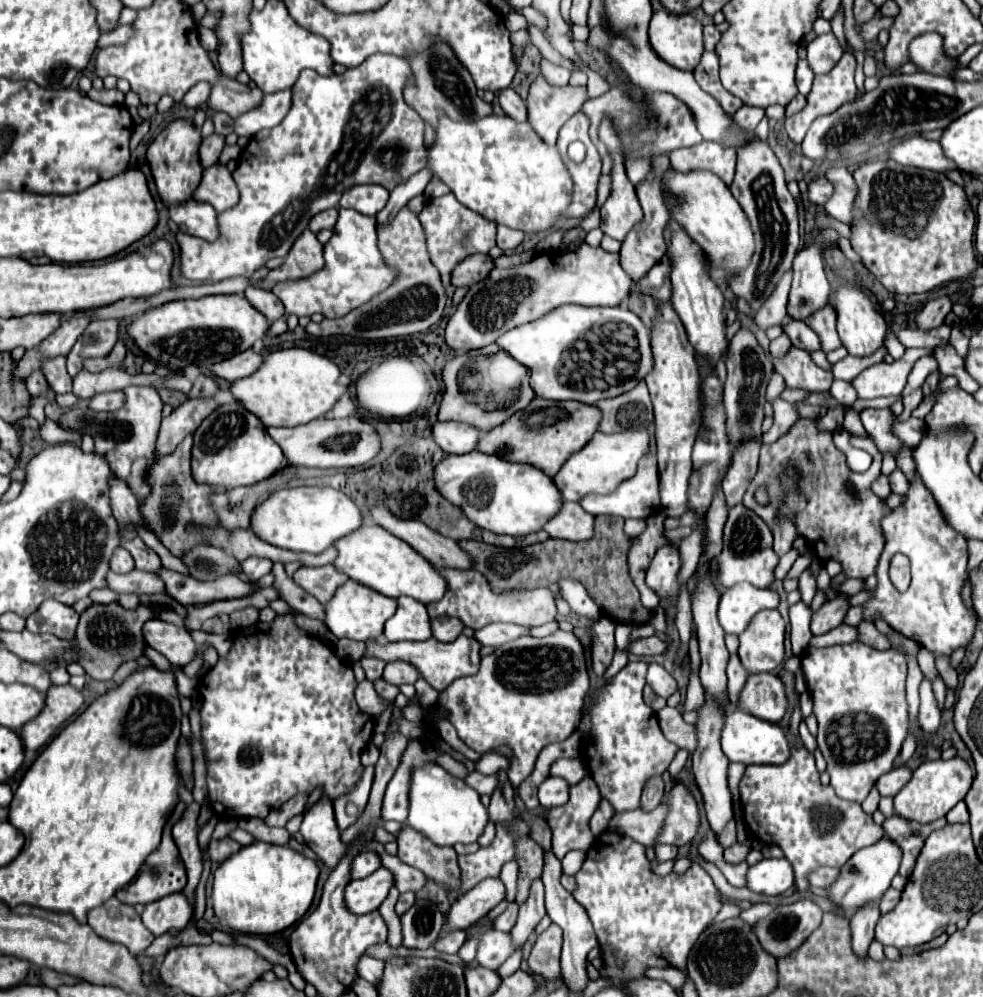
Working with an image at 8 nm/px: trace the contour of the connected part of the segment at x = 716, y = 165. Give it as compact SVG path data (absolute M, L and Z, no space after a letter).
M704 142L692 148L680 148L670 152L670 164L680 172L688 172L694 168L710 170L720 176L724 184L730 184L736 166L736 152L724 150L716 142Z

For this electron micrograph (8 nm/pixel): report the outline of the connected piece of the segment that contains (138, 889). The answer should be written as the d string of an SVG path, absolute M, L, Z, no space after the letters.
M174 812L170 816L168 824L164 826L164 834L162 834L160 846L144 860L144 864L140 866L138 874L134 876L134 880L118 890L116 896L118 896L120 902L124 902L124 904L150 904L150 902L156 902L156 900L160 900L164 896L180 892L186 886L186 868L182 864L182 858L178 854L176 844L172 840L172 826L178 822L178 818L180 818L178 812Z

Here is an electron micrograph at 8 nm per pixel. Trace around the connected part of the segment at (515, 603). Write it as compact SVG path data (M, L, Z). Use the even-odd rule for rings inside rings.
M440 570L444 578L448 580L448 592L444 594L442 600L428 604L428 614L430 618L436 616L456 616L460 618L468 628L480 630L486 624L492 622L512 622L512 624L524 624L524 626L542 626L550 620L556 620L556 604L554 596L548 588L514 588L514 590L504 590L500 596L496 592L488 592L482 588L492 588L488 580L476 572L476 570Z

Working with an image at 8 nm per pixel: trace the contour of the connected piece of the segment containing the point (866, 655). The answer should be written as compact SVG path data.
M852 642L852 644L842 644L842 646L826 646L826 648L806 648L800 656L800 664L802 664L802 672L804 672L804 678L806 678L806 688L812 696L812 702L814 702L814 716L818 720L818 748L822 750L826 762L828 762L828 772L830 772L830 784L832 788L836 790L836 794L840 798L846 798L846 800L856 800L856 802L862 802L870 788L876 784L876 780L890 772L892 766L894 766L894 758L900 754L900 748L902 748L902 742L908 734L908 702L906 702L906 658L898 652L898 650L876 650L872 646L866 646L862 642Z

